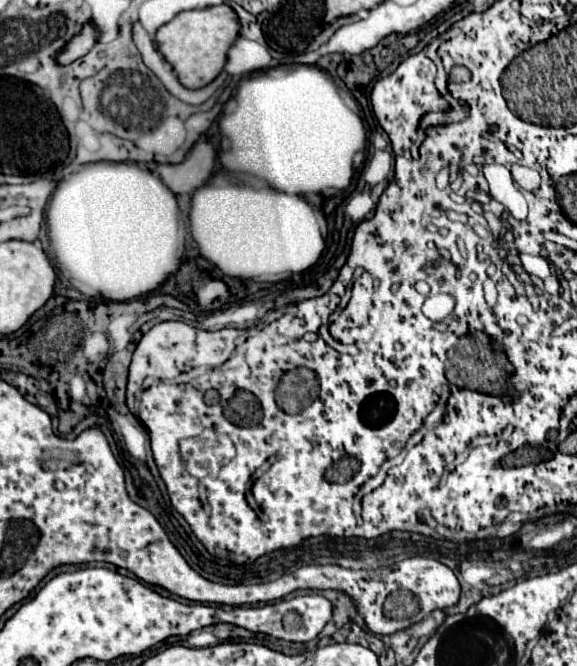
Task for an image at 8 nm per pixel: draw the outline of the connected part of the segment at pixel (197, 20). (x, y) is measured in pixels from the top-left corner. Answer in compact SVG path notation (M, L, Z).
M215 5L199 11L181 11L165 23L155 37L157 49L171 63L179 83L187 89L201 89L211 83L227 61L227 51L239 35L237 13L227 5Z

